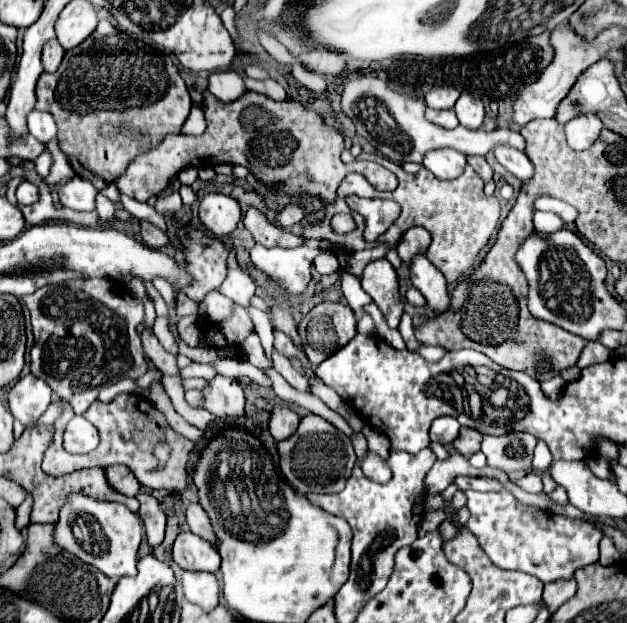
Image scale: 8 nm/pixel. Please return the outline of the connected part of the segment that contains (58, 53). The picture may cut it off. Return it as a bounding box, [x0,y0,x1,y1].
[41,39,65,73]

